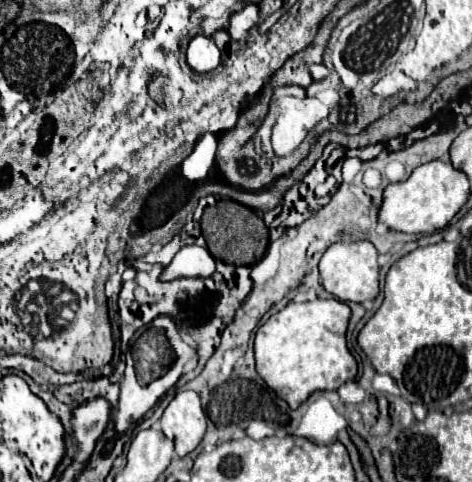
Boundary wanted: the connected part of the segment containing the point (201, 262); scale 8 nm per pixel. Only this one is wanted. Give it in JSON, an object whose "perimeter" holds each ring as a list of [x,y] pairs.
{"perimeter":[[[188,245],[176,253],[176,257],[168,267],[164,267],[164,271],[160,273],[160,281],[166,283],[178,277],[190,277],[190,273],[196,273],[196,277],[206,279],[206,277],[212,277],[214,271],[216,271],[216,265],[210,251],[198,245]]]}

